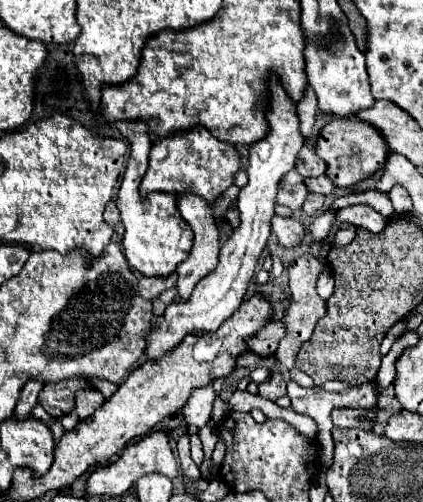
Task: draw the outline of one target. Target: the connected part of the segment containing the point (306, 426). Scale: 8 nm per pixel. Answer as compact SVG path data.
M289 409L289 411L279 411L279 417L285 419L287 423L291 423L293 427L297 427L297 431L301 431L307 439L317 439L319 429L317 429L317 423L315 423L311 417L293 413L293 409Z

